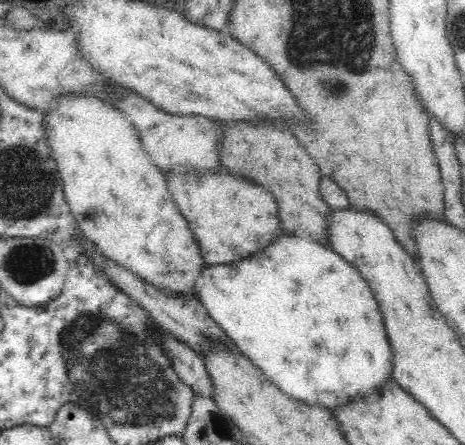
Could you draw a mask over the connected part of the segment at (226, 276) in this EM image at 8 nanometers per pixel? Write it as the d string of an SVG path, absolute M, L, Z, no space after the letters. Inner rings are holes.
M284 229L279 236L269 244L259 248L257 252L249 254L247 258L241 258L239 262L231 264L207 265L197 272L195 280L195 296L207 309L209 316L217 323L217 326L225 332L225 335L233 341L237 350L241 351L248 359L265 375L267 380L289 398L295 398L307 405L320 405L327 410L335 409L342 405L350 404L351 401L360 400L375 388L381 387L391 376L391 349L387 342L387 333L383 322L380 306L370 289L366 277L363 276L350 262L339 256L329 246L323 246L319 242L305 234L287 234Z

